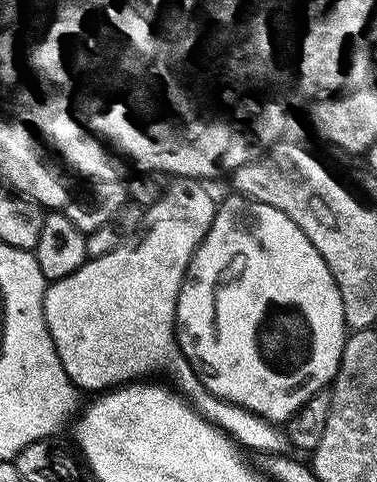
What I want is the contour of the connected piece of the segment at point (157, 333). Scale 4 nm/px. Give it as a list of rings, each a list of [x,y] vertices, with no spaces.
[[[175,180],[175,182],[164,189],[162,196],[149,207],[146,207],[143,218],[143,235],[140,236],[139,242],[135,242],[132,246],[121,244],[113,252],[109,252],[100,258],[93,258],[84,262],[83,267],[77,272],[73,272],[64,278],[54,279],[48,285],[47,289],[43,291],[43,315],[45,316],[45,324],[49,328],[49,336],[51,343],[55,346],[57,356],[61,360],[61,364],[65,368],[65,372],[71,377],[71,381],[79,387],[80,391],[87,392],[87,390],[95,390],[91,392],[106,392],[116,386],[124,385],[128,382],[138,382],[146,379],[148,376],[159,376],[162,370],[167,370],[166,381],[170,383],[174,389],[178,390],[183,395],[185,401],[194,408],[194,410],[201,415],[207,422],[211,422],[218,430],[230,436],[232,442],[238,444],[244,451],[257,450],[261,452],[260,455],[266,456],[268,454],[287,454],[289,450],[289,443],[287,441],[286,429],[280,428],[276,423],[270,422],[268,418],[262,418],[259,414],[254,414],[249,408],[245,408],[236,402],[230,402],[224,398],[218,398],[213,392],[209,392],[209,388],[205,388],[205,384],[201,384],[199,373],[191,366],[189,359],[179,351],[179,339],[175,336],[175,305],[179,299],[179,289],[183,283],[183,278],[187,274],[187,266],[191,263],[191,257],[195,254],[195,249],[201,243],[203,238],[209,232],[209,228],[215,219],[215,211],[217,209],[216,199],[211,199],[211,194],[206,190],[204,183],[199,180]]]

